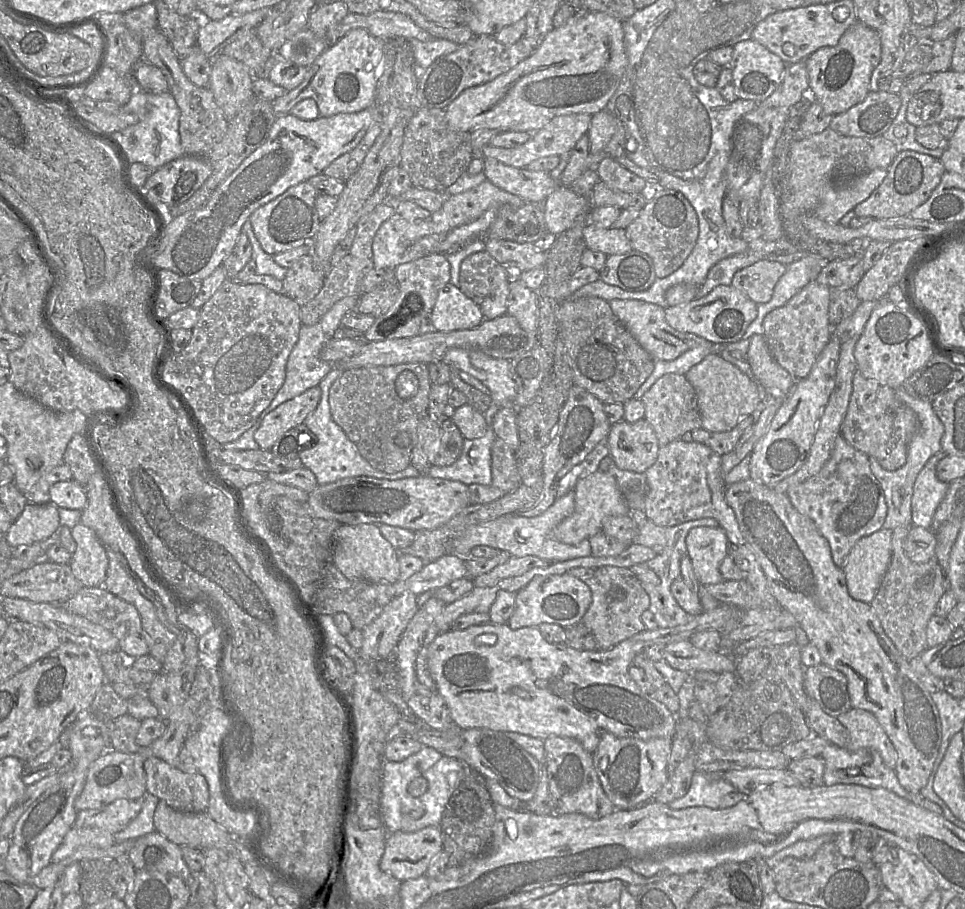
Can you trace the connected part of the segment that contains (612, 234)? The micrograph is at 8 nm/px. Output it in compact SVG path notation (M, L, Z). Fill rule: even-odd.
M588 222L583 235L587 249L602 252L607 256L622 255L633 250L625 229L607 229Z

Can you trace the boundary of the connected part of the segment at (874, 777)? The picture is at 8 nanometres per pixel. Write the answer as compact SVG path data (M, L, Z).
M828 743L820 757L825 761L823 784L826 786L857 784L868 788L884 788L910 801L910 793L900 785L895 770L886 766L879 752L872 748L850 752L846 748Z

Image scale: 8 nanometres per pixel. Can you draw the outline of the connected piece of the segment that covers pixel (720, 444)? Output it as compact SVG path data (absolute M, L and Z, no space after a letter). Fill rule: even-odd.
M745 416L729 431L711 432L703 428L691 431L692 440L710 447L722 456L734 449L743 433L752 425L752 416Z

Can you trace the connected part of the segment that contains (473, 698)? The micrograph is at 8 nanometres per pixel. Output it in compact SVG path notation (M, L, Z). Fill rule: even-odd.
M691 617L689 622L685 625L675 626L672 628L658 628L655 630L645 629L642 632L620 642L613 648L602 651L579 651L562 644L551 644L543 637L538 627L524 627L517 630L511 629L507 623L494 624L487 623L482 625L470 626L462 630L449 630L445 633L440 633L428 648L428 670L431 678L435 682L436 688L441 696L445 699L452 718L453 723L459 726L461 729L471 728L487 728L493 731L501 732L516 732L524 735L528 735L534 738L540 738L545 740L551 735L568 737L577 740L581 743L584 749L590 753L594 753L597 749L600 741L600 734L603 731L610 732L618 738L637 738L641 740L649 740L652 738L673 738L675 734L677 716L669 711L669 709L661 702L654 699L651 695L648 695L641 691L638 685L629 675L629 668L633 665L633 660L636 655L643 652L646 648L655 644L669 644L679 642L682 640L689 640L695 633L701 632L701 626L699 622L693 622ZM481 634L495 634L497 636L497 642L494 645L476 645L475 638Z

